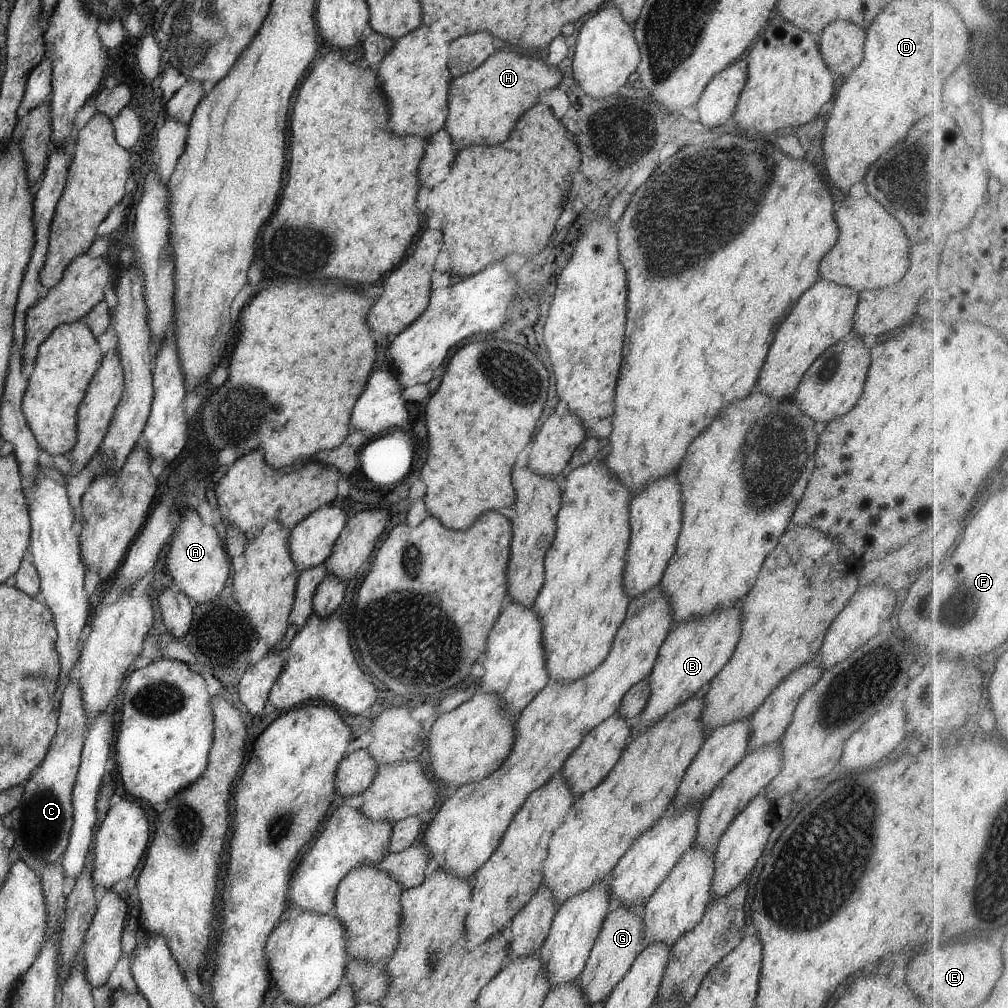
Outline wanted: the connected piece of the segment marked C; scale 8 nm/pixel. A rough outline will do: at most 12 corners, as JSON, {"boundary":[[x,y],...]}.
{"boundary":[[71,678],[49,754],[23,787],[11,848],[39,876],[73,828],[89,734]]}

